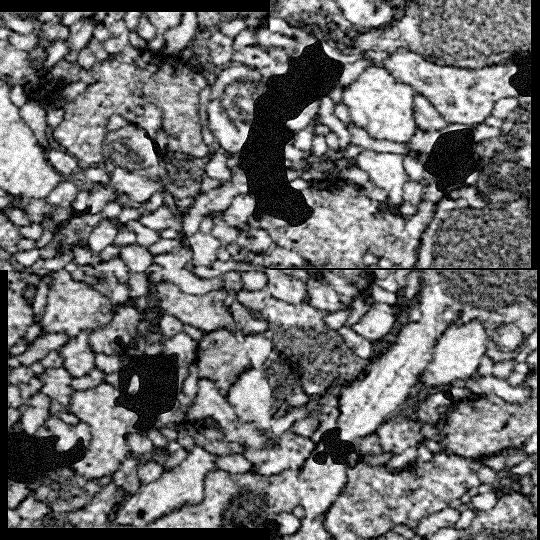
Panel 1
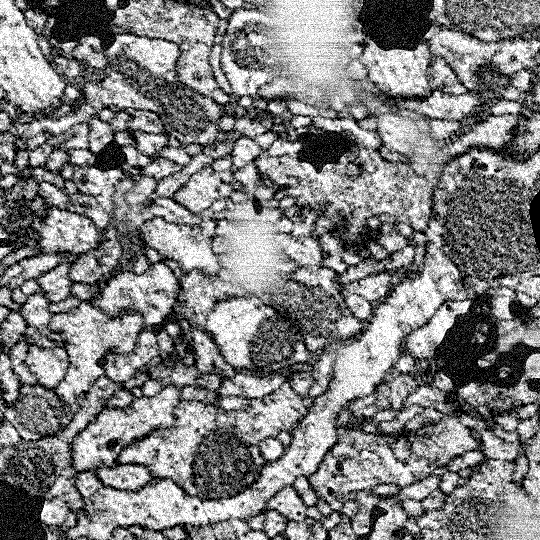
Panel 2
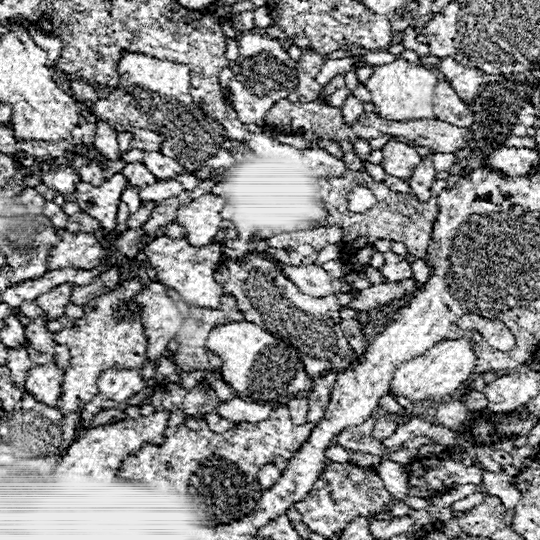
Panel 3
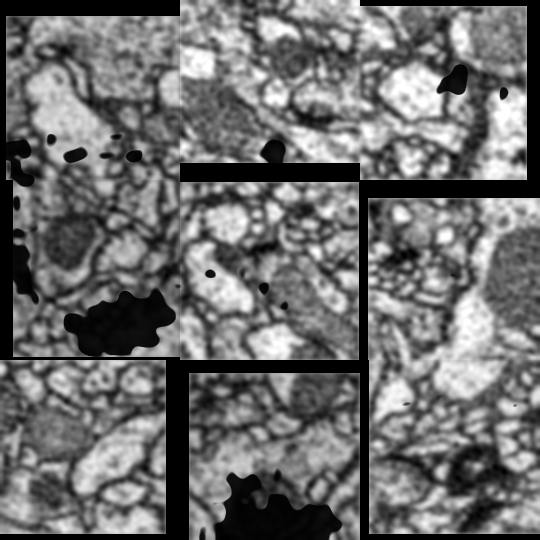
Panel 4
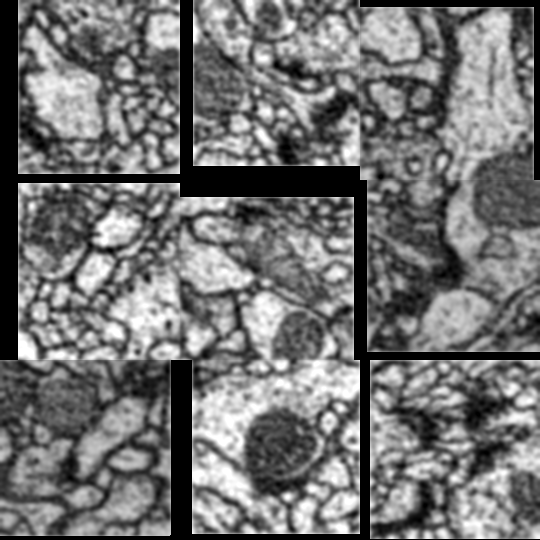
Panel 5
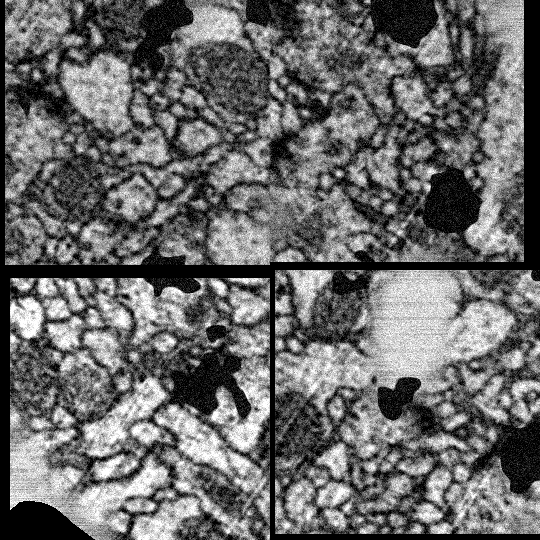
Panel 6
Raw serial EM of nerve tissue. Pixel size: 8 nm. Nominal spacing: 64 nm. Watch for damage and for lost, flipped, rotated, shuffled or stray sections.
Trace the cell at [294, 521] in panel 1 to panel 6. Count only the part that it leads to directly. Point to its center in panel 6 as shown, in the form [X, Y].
[338, 408]

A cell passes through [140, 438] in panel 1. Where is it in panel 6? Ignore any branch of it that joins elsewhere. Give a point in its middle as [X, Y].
[163, 342]

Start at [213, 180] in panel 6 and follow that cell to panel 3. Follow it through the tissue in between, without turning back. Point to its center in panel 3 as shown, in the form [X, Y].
[200, 220]

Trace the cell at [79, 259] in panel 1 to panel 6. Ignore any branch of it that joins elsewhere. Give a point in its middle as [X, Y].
[140, 110]

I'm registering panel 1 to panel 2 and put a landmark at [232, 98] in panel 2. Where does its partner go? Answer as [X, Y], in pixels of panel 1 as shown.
[224, 155]

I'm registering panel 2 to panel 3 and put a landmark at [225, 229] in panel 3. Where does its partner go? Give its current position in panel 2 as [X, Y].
[223, 203]

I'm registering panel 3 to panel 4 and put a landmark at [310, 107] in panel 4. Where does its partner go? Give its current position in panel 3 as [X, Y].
[284, 123]

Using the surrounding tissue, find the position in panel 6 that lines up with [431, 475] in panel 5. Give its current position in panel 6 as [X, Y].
[433, 472]

